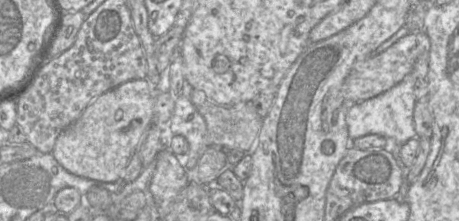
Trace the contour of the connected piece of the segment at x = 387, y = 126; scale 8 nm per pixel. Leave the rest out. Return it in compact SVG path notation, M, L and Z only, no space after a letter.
M424 53L420 56L416 60L412 71L390 90L374 98L350 106L346 116L346 123L351 141L366 135L382 136L388 140L389 148L397 153L397 149L401 145L416 137L413 120L416 104L414 84L417 80L426 79L427 77L429 68L428 54Z

